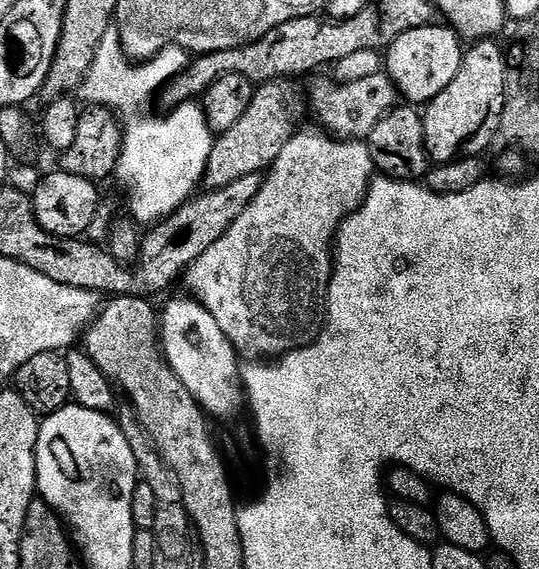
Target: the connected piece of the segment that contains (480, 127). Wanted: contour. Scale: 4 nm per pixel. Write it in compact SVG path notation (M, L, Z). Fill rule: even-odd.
M495 39L476 41L463 54L463 62L449 87L422 110L427 156L435 165L461 157L479 157L494 143L507 102L507 55Z

